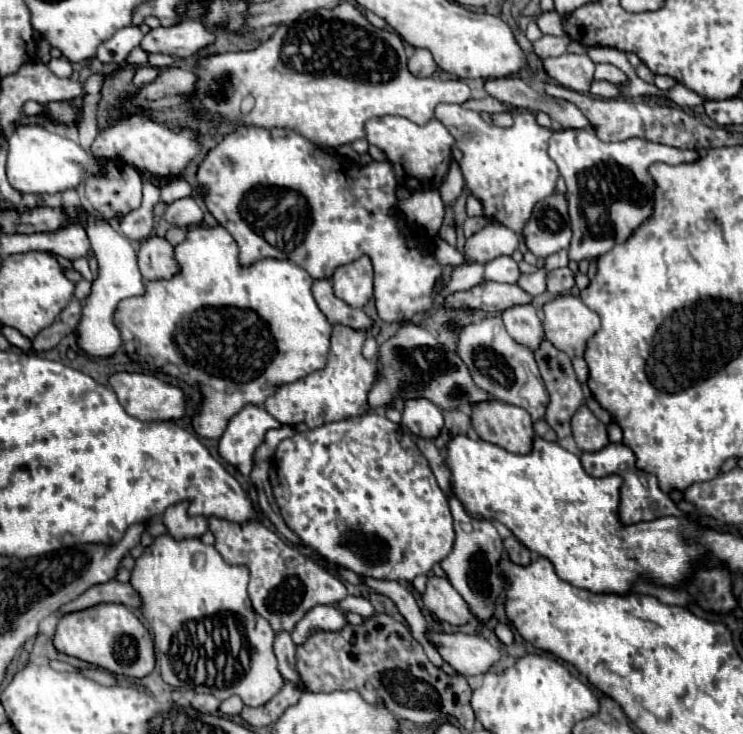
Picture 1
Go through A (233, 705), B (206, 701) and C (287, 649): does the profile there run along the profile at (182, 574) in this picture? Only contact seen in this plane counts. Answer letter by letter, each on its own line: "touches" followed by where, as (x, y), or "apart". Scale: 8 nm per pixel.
A: touches (234, 695)
B: touches (208, 693)
C: touches (276, 658)

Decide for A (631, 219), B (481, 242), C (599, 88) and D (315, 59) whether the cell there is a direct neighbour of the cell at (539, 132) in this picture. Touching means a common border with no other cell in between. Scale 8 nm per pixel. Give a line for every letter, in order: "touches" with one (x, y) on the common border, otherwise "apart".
A: touches (550, 156)
B: touches (509, 228)
C: apart
D: touches (446, 102)

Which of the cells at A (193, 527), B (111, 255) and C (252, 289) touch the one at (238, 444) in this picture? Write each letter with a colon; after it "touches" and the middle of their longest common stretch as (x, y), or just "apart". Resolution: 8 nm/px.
A: apart
B: apart
C: touches (236, 414)

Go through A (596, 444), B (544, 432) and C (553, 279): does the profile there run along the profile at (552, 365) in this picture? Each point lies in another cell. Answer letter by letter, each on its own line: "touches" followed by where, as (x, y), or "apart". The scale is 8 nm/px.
A: touches (571, 419)
B: touches (552, 429)
C: apart

